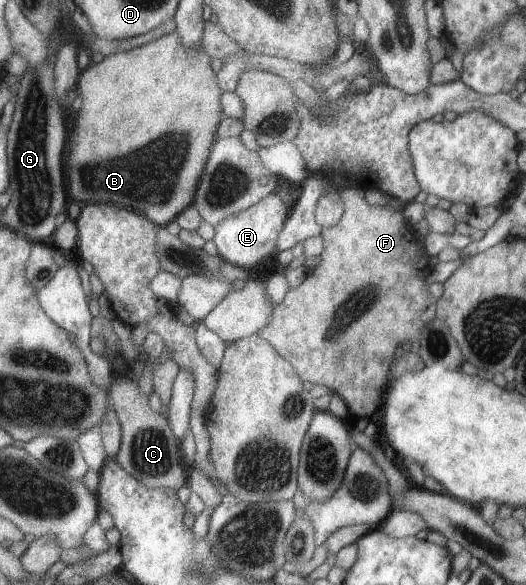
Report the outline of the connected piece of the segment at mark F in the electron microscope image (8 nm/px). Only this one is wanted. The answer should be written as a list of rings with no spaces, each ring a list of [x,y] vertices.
[[[356,185],[352,188],[340,189],[340,199],[344,202],[345,209],[342,215],[342,219],[333,225],[332,227],[323,228],[321,236],[324,241],[324,249],[321,252],[321,261],[309,270],[304,283],[290,288],[286,292],[286,297],[280,305],[276,305],[274,311],[272,311],[272,317],[270,317],[270,323],[258,331],[258,335],[262,339],[266,339],[274,349],[284,358],[292,364],[292,367],[296,369],[296,372],[300,376],[302,381],[310,381],[313,384],[322,384],[329,387],[329,389],[338,393],[342,399],[346,402],[351,413],[359,418],[368,417],[378,409],[382,407],[382,403],[385,398],[386,388],[389,386],[391,380],[391,364],[394,360],[396,349],[403,341],[410,341],[413,343],[419,340],[422,328],[429,321],[434,321],[437,318],[437,300],[430,295],[428,291],[429,282],[426,281],[426,277],[430,275],[433,267],[430,264],[430,257],[426,251],[426,244],[423,244],[418,240],[416,230],[410,225],[404,217],[404,208],[392,207],[392,205],[382,205],[378,207],[376,205],[370,205],[365,198],[365,188],[357,187]]]

